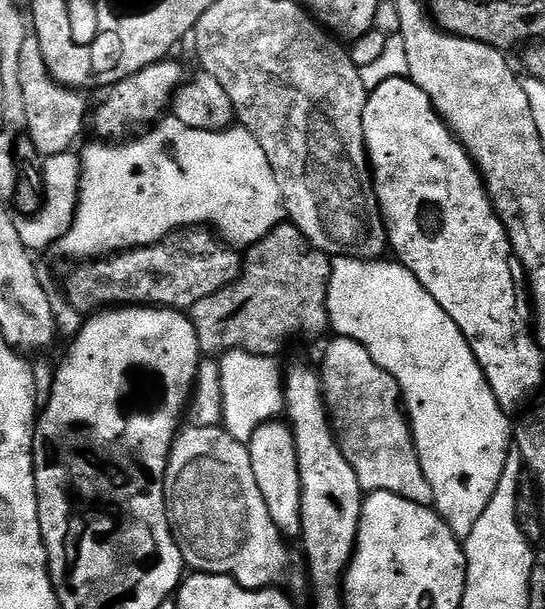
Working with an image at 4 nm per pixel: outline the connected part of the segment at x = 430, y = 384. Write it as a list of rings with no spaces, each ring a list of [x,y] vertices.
[[[354,256],[340,257],[341,281],[338,284],[337,281],[330,283],[327,290],[327,298],[325,299],[327,310],[329,311],[329,327],[337,336],[346,336],[362,344],[367,350],[367,354],[371,354],[371,358],[375,358],[375,362],[379,366],[383,366],[383,370],[387,370],[387,374],[391,374],[396,378],[397,385],[401,391],[403,407],[407,413],[409,429],[413,435],[413,445],[419,456],[419,466],[423,466],[423,474],[427,477],[427,482],[431,486],[431,494],[433,495],[432,507],[438,516],[444,518],[445,525],[458,538],[464,538],[469,535],[472,526],[478,521],[479,516],[483,514],[483,510],[486,510],[487,504],[491,502],[492,495],[495,494],[500,476],[503,474],[504,463],[507,462],[509,451],[515,444],[515,424],[511,419],[510,413],[504,412],[499,406],[499,402],[495,398],[495,394],[491,390],[491,386],[487,382],[487,378],[467,342],[467,338],[463,338],[463,330],[459,330],[459,326],[455,326],[455,322],[451,322],[451,317],[447,315],[447,310],[443,310],[443,306],[439,306],[439,302],[435,302],[435,298],[431,298],[431,294],[427,294],[427,290],[423,290],[423,286],[417,281],[415,274],[411,274],[411,270],[404,268],[400,262],[388,264],[387,261],[388,259],[385,258],[379,260],[356,260]]]

